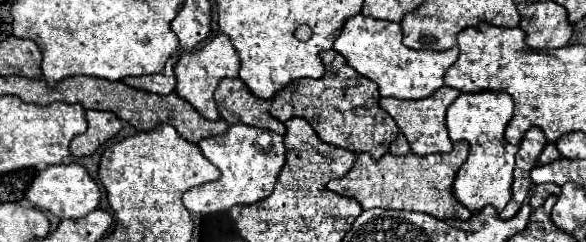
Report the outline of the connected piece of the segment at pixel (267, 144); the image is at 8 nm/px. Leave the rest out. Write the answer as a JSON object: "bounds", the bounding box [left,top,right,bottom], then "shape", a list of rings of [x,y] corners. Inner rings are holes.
{"bounds":[182,125,286,215],"shape":[[[230,125],[226,133],[218,137],[202,139],[198,147],[204,153],[204,157],[210,163],[214,163],[222,173],[218,181],[192,187],[182,195],[184,207],[190,213],[200,213],[200,215],[222,213],[234,205],[250,205],[266,199],[272,193],[278,173],[286,159],[282,135],[276,135],[268,129],[248,127],[248,125]]]}

